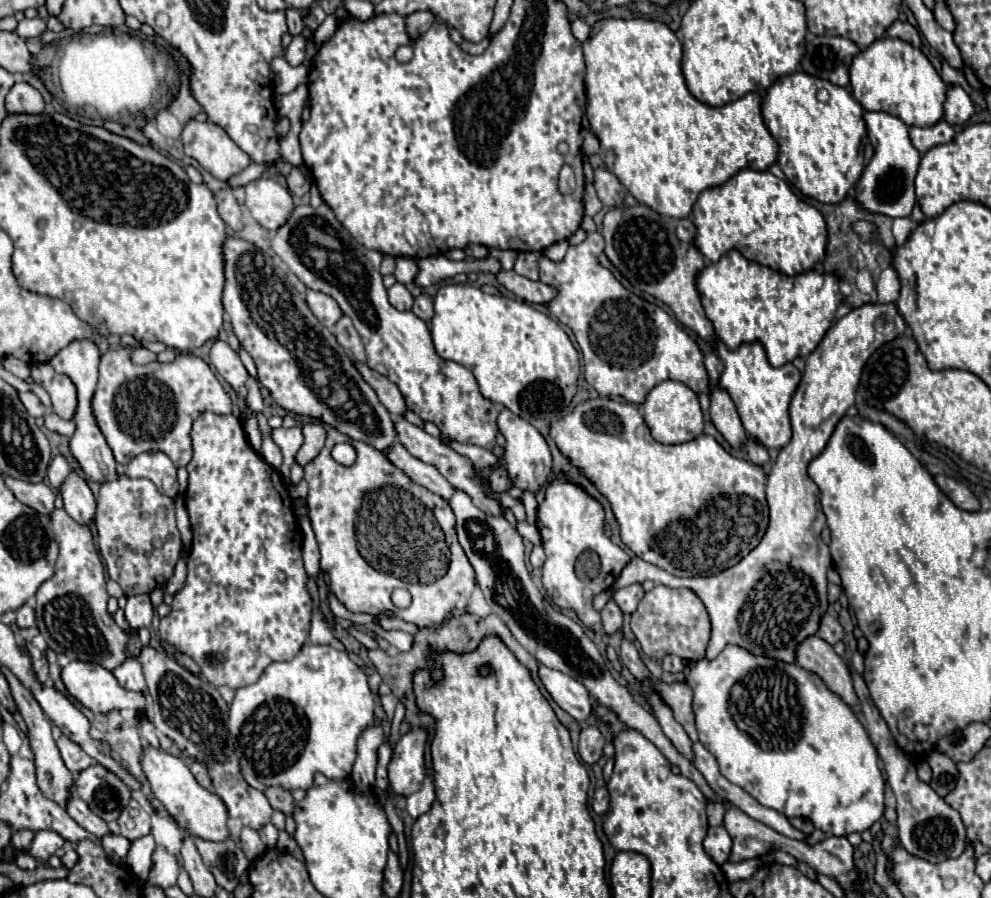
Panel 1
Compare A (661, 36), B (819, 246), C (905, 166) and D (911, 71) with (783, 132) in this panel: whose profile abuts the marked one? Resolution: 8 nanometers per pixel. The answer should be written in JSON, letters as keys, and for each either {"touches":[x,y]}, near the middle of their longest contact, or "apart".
{"A":{"touches":[768,129]},"B":{"touches":[788,182]},"C":{"touches":[865,125]},"D":{"touches":[857,101]}}

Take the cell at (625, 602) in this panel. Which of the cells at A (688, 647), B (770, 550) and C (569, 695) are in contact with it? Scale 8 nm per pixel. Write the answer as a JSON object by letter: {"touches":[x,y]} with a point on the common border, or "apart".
{"A":{"touches":[638,603]},"B":{"touches":[626,585]},"C":"apart"}

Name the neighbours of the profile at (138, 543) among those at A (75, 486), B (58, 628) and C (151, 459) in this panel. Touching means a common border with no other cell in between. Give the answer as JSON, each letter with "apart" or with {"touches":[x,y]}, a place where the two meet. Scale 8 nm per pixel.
{"A":{"touches":[95,510]},"B":{"touches":[98,553]},"C":{"touches":[148,480]}}

